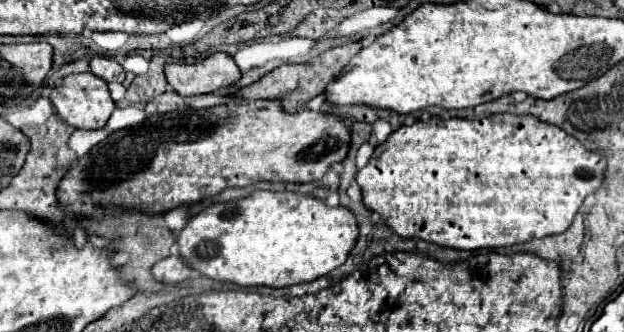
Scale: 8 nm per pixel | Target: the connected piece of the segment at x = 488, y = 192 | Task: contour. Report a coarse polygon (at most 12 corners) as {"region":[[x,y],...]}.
{"region":[[529,114],[433,118],[357,184],[399,236],[563,234],[605,156]]}

